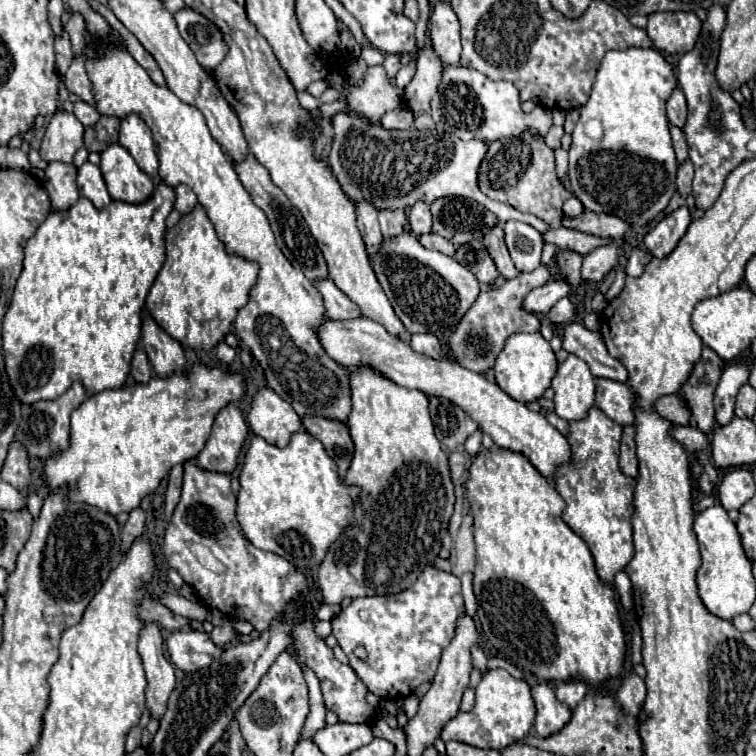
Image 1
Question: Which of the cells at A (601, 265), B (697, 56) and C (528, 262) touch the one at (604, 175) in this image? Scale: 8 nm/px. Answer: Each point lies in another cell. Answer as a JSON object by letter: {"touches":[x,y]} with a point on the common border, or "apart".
{"A":"apart","B":{"touches":[674,75]},"C":"apart"}

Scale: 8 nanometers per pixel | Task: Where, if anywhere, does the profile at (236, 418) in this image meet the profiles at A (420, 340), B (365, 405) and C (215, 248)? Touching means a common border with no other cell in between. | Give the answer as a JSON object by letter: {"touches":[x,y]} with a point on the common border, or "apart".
{"A":"apart","B":"apart","C":"apart"}

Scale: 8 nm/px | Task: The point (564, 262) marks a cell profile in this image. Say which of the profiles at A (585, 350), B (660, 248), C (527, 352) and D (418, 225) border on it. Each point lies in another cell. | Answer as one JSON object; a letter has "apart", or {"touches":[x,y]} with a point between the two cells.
{"A":"apart","B":"apart","C":"apart","D":"apart"}

